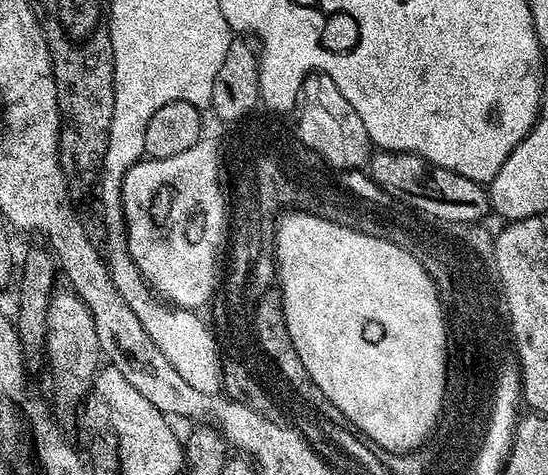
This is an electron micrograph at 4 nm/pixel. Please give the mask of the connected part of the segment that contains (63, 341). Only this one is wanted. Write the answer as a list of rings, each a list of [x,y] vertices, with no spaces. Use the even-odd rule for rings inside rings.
[[[71,290],[53,291],[48,307],[48,339],[46,353],[48,352],[48,368],[52,371],[52,400],[60,412],[72,412],[81,407],[80,399],[93,391],[93,381],[102,364],[102,353],[98,342],[98,330],[94,330],[94,318],[76,293]]]

